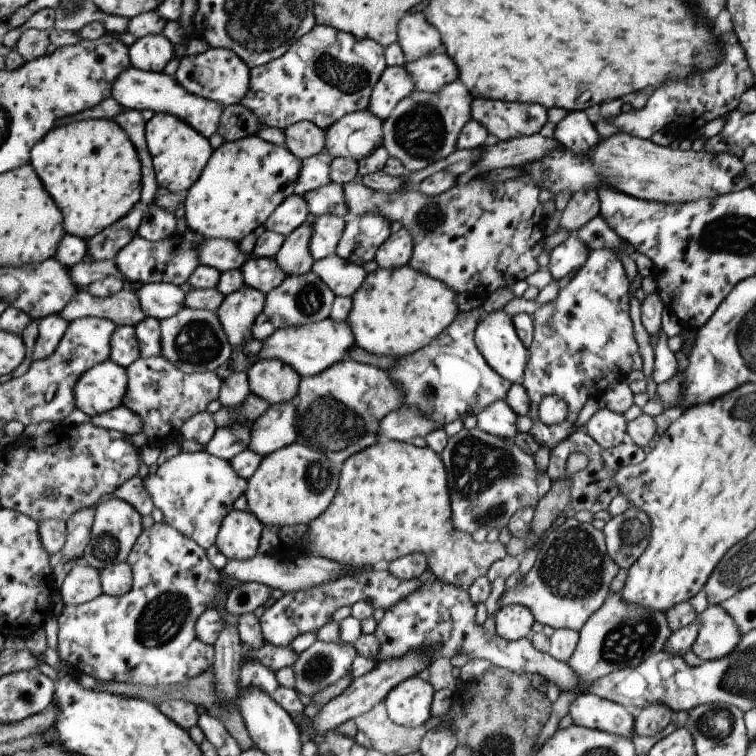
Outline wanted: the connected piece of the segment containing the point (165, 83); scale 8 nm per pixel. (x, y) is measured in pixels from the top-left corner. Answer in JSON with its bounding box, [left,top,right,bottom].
[110,66,222,139]

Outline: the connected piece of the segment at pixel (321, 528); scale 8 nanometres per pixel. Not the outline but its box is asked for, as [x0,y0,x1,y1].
[301,439,506,590]

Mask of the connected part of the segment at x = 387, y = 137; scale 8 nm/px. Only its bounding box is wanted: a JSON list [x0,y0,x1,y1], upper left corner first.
[382,80,471,172]

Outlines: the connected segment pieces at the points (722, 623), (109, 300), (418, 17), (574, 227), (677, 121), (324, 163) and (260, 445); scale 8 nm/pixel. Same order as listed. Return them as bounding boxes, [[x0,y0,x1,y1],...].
[[690,605,740,662],[57,289,146,327],[396,12,441,62],[559,190,599,234],[593,36,754,140],[293,150,332,196],[247,401,296,457]]

